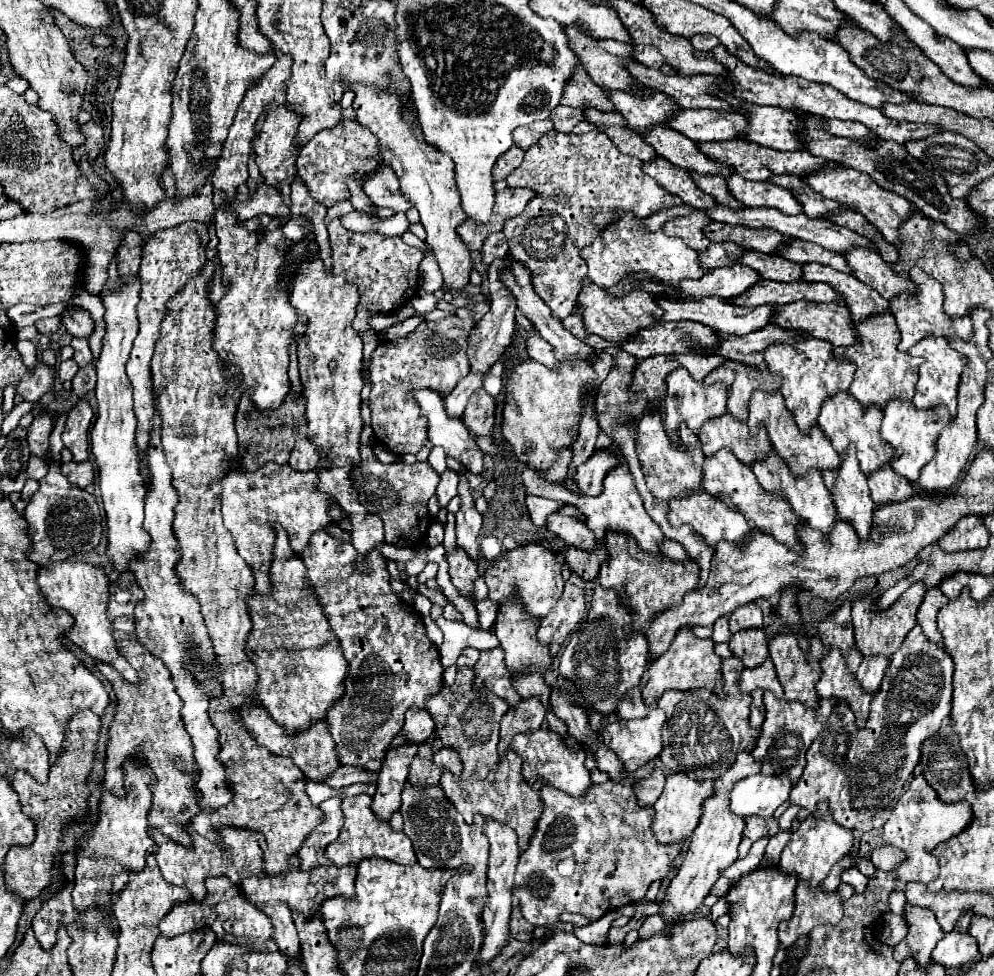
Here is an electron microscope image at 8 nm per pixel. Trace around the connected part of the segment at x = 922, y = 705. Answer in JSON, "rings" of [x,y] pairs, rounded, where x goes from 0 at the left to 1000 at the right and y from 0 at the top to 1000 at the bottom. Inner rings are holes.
{"rings":[[[921,640],[890,685],[890,698],[878,712],[870,747],[860,745],[858,728],[852,722],[842,722],[834,743],[814,765],[810,790],[796,808],[794,823],[820,833],[822,823],[830,819],[838,839],[850,849],[860,849],[862,843],[898,825],[900,815],[902,819],[906,817],[910,802],[925,782],[929,759],[939,755],[947,739],[955,735],[957,694],[959,677],[955,669],[947,661],[937,659],[927,642]]]}

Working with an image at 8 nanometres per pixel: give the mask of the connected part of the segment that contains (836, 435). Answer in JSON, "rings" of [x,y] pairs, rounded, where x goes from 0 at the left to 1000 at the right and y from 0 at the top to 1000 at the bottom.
{"rings":[[[842,403],[842,407],[836,407],[834,411],[830,411],[824,427],[824,438],[844,466],[850,466],[854,454],[860,454],[866,483],[874,489],[880,483],[884,483],[888,476],[894,476],[898,468],[902,468],[902,462],[884,446],[886,429],[888,429],[886,419],[866,419],[866,415],[862,415],[862,411],[854,407],[854,403]]]}

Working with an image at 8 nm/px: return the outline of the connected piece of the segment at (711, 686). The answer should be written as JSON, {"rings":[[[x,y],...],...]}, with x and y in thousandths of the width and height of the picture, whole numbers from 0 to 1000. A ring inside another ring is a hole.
{"rings":[[[685,642],[675,657],[673,665],[653,679],[653,698],[647,704],[647,718],[649,722],[657,722],[669,708],[693,708],[693,706],[713,706],[719,712],[727,712],[725,706],[725,675],[717,667],[715,655],[703,655],[695,649],[695,642]]]}

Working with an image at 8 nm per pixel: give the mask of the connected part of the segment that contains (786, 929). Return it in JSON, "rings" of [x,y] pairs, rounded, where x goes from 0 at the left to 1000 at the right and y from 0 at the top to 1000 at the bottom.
{"rings":[[[806,903],[800,911],[798,940],[784,948],[784,964],[792,972],[822,948],[842,948],[846,940],[848,929],[846,921],[840,915],[832,917],[824,909],[816,911],[812,903]]]}

